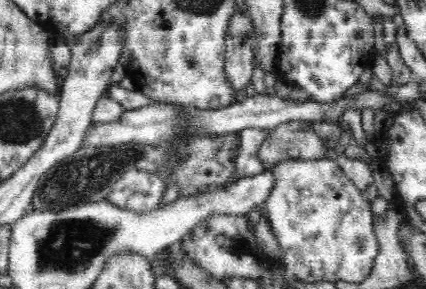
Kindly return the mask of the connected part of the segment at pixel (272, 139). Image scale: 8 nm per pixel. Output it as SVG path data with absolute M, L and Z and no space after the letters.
M294 120L277 125L257 147L257 158L270 169L282 160L326 158L326 138L319 137L305 121Z

